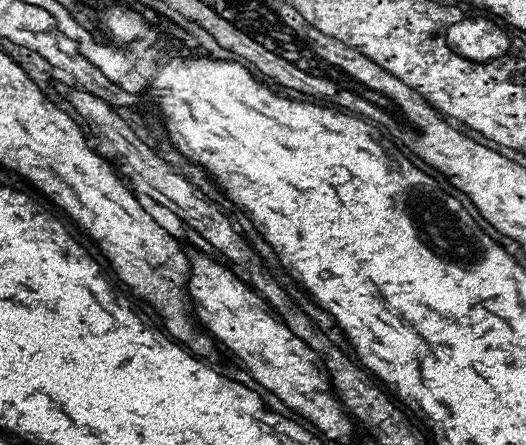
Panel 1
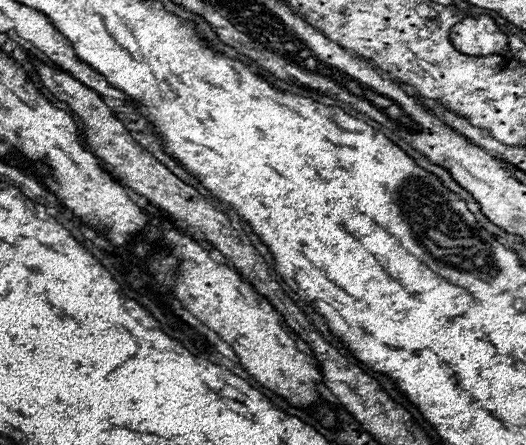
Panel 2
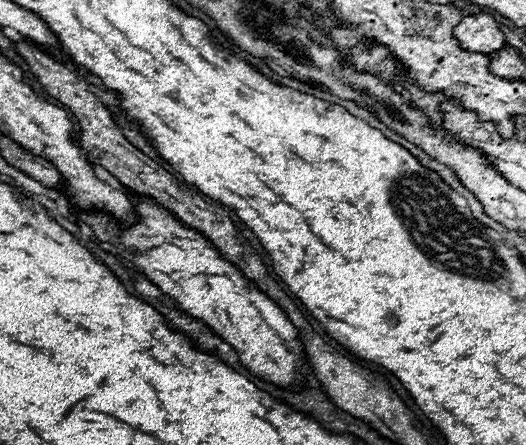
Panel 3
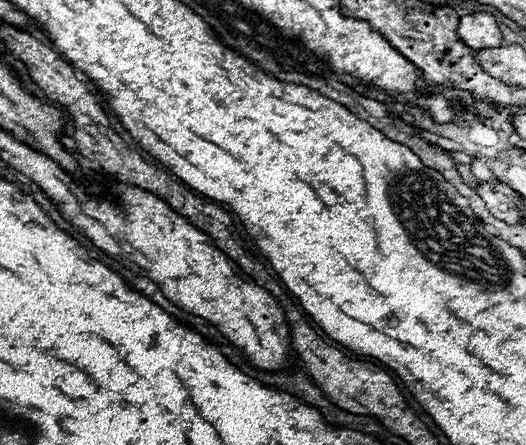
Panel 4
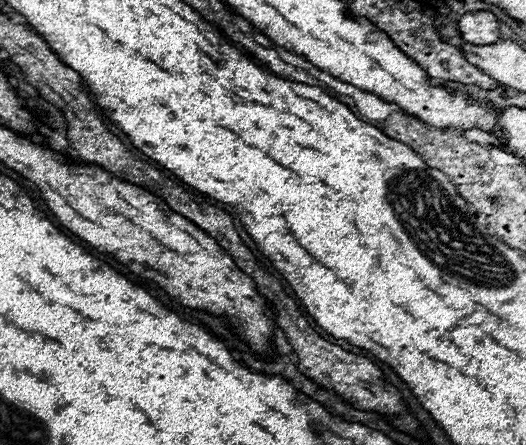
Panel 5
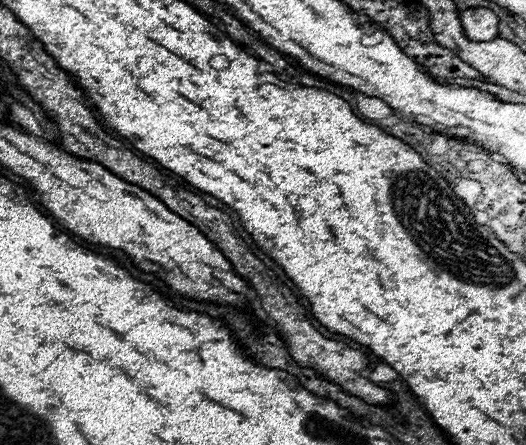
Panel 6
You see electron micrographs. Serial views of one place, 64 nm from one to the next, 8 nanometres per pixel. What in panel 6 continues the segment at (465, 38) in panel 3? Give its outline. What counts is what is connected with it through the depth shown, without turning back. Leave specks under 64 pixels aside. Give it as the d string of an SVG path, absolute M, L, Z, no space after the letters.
M470 8L460 14L464 34L472 42L490 42L498 38L498 18L488 8Z

